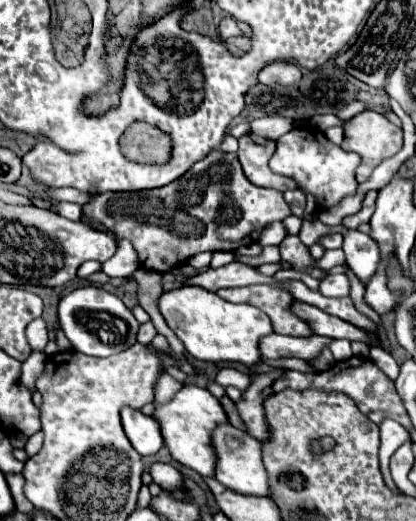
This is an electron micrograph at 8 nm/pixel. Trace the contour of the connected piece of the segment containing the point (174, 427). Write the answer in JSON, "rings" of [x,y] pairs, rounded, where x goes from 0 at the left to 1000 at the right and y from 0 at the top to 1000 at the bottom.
{"rings":[[[442,739],[404,774],[370,770],[365,800],[385,816],[385,831],[394,839],[394,854],[404,858],[418,885],[438,889],[442,896],[466,900],[486,916],[510,916],[519,896],[519,873],[505,846],[505,831],[519,816],[543,812],[543,797],[534,777],[500,754],[500,747],[471,739]]]}

